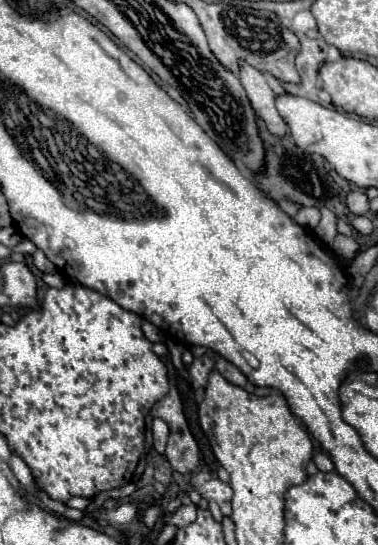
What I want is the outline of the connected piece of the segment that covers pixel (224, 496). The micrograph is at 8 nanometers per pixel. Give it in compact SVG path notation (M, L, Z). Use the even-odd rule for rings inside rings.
M211 478L209 482L205 482L205 484L199 488L199 492L201 492L203 498L215 500L225 516L231 516L231 498L233 498L233 490L231 490L229 484L221 482L219 478Z

